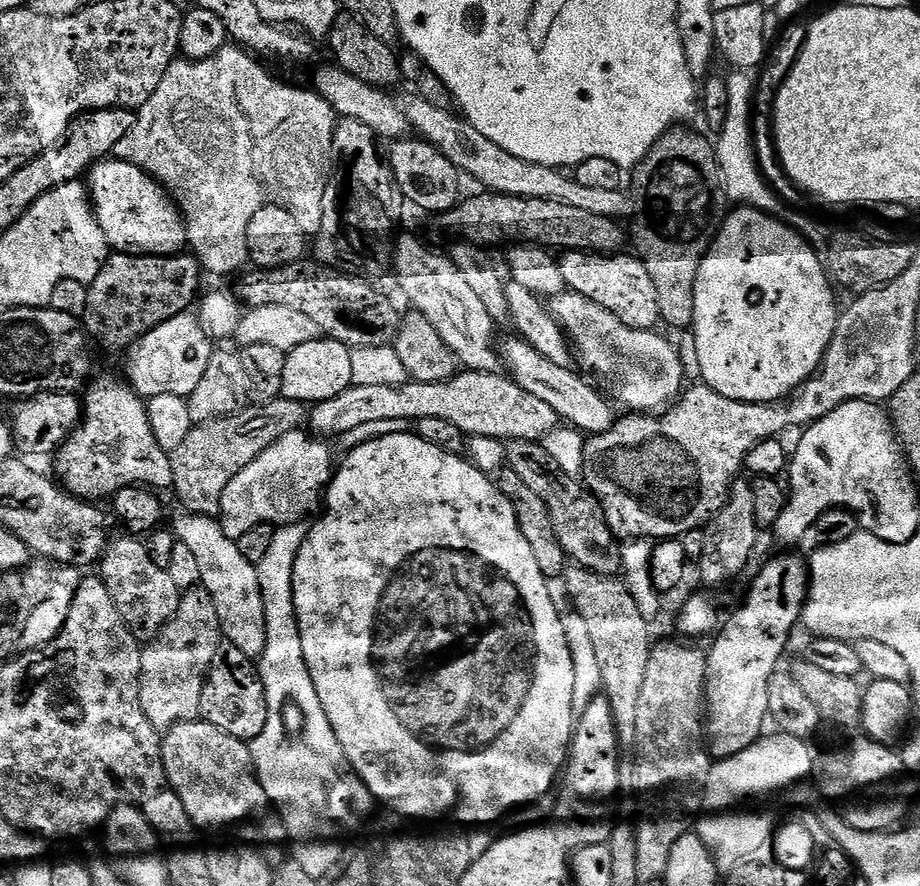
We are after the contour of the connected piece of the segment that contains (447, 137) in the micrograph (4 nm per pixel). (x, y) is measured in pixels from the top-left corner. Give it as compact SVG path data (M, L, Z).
M408 94L408 97L402 100L402 109L417 137L427 140L437 148L467 179L469 176L470 179L480 182L486 187L483 189L495 195L562 201L566 206L577 207L578 210L589 211L598 217L610 217L615 220L623 220L622 218L626 217L629 219L635 213L636 209L629 193L623 189L587 189L586 186L577 184L573 177L566 178L567 175L561 169L514 158L514 154L506 154L502 146L494 146L490 138L478 134L478 130L474 130L474 126L470 126L467 120L453 111L430 106L425 99L415 94Z

